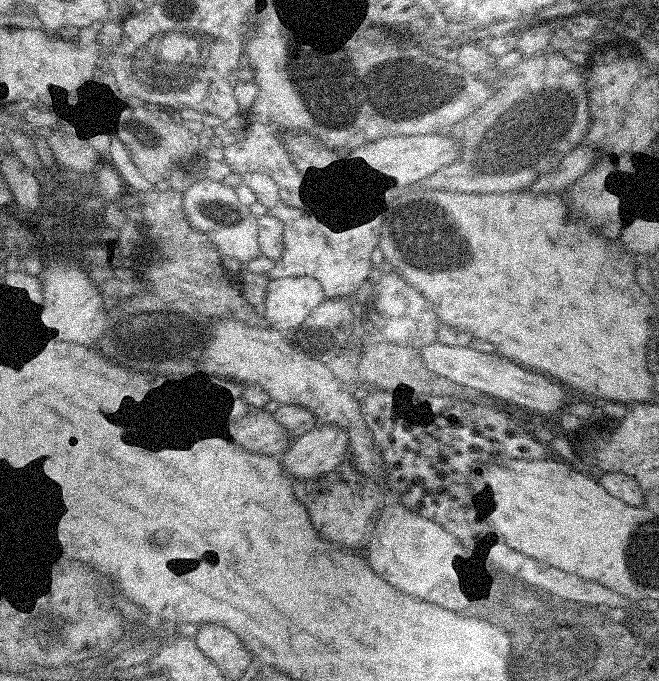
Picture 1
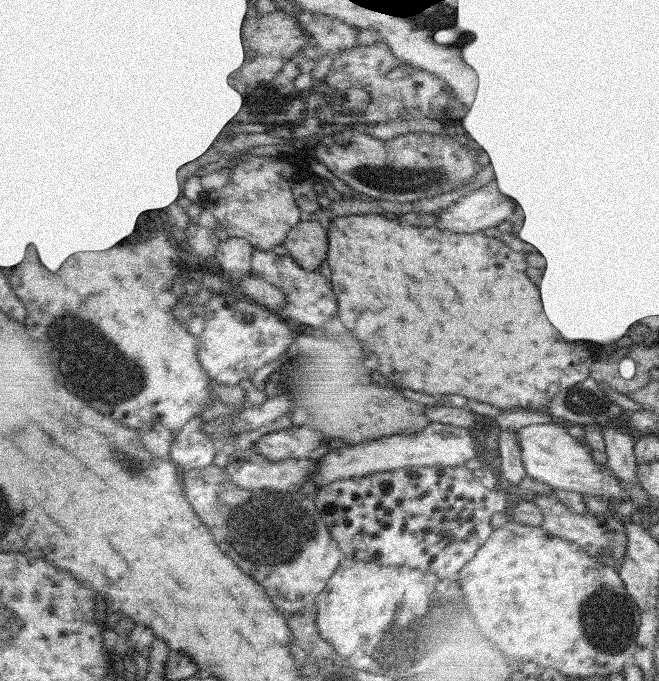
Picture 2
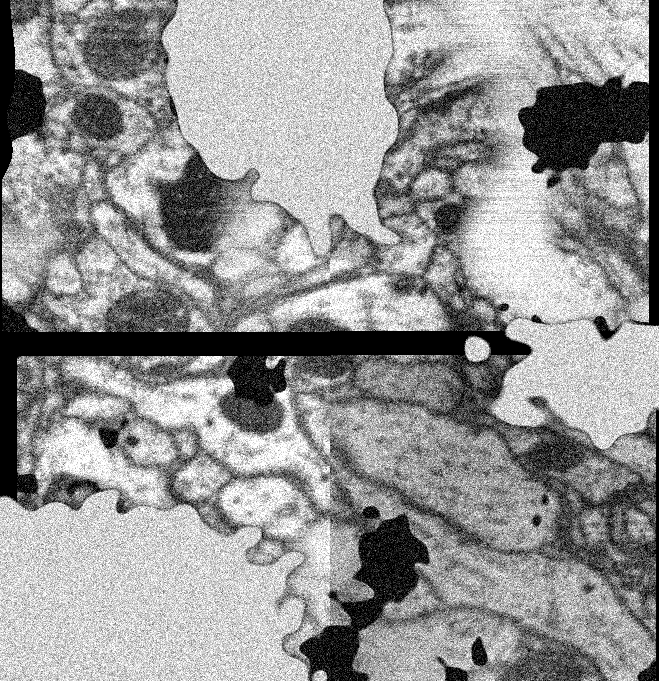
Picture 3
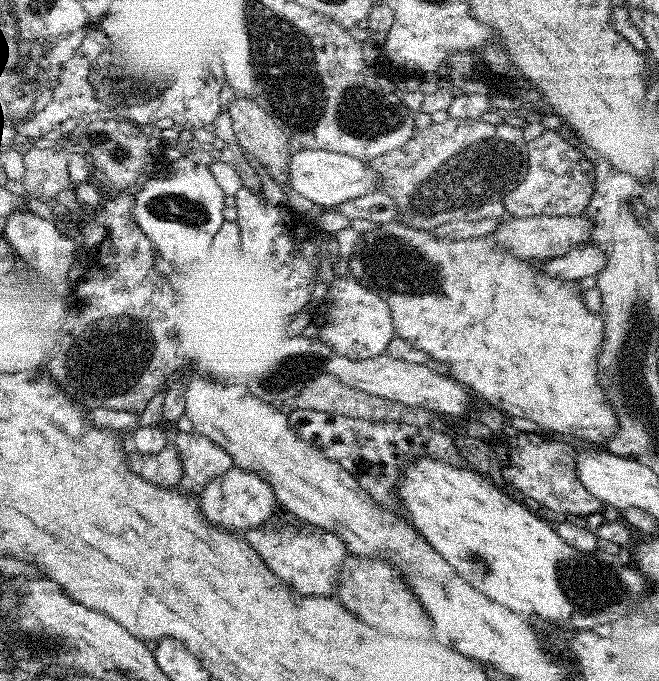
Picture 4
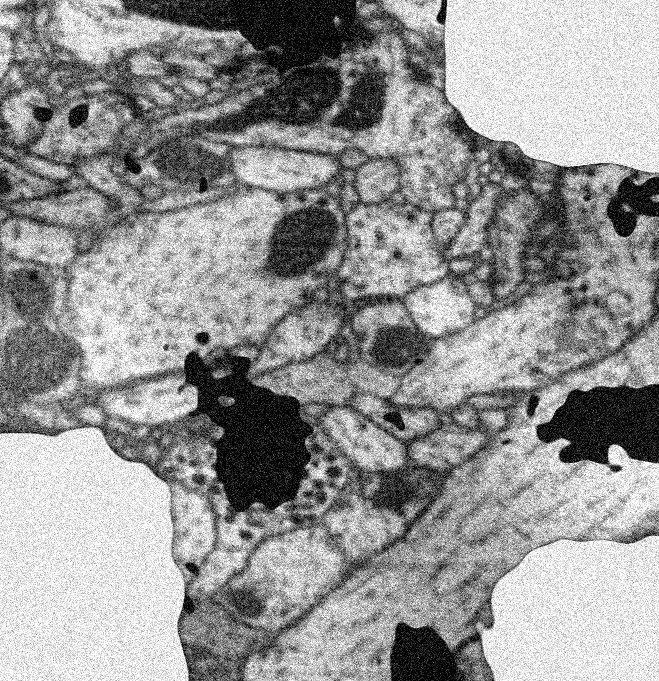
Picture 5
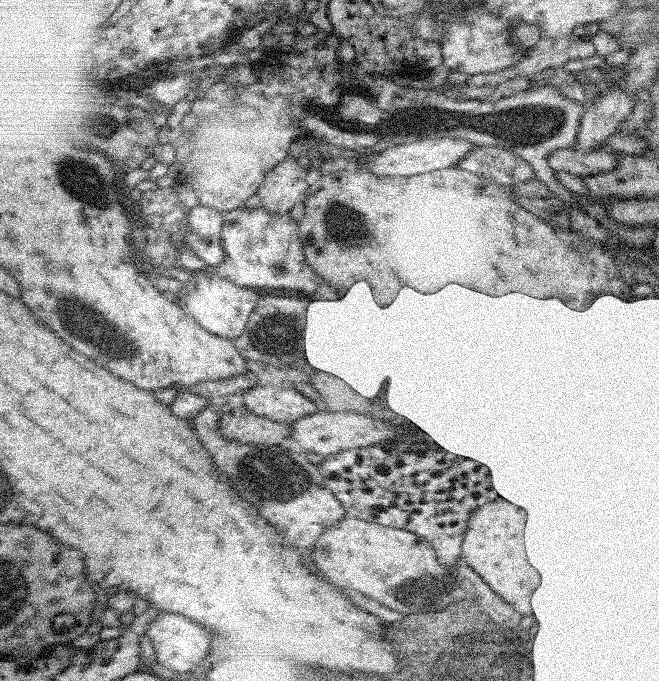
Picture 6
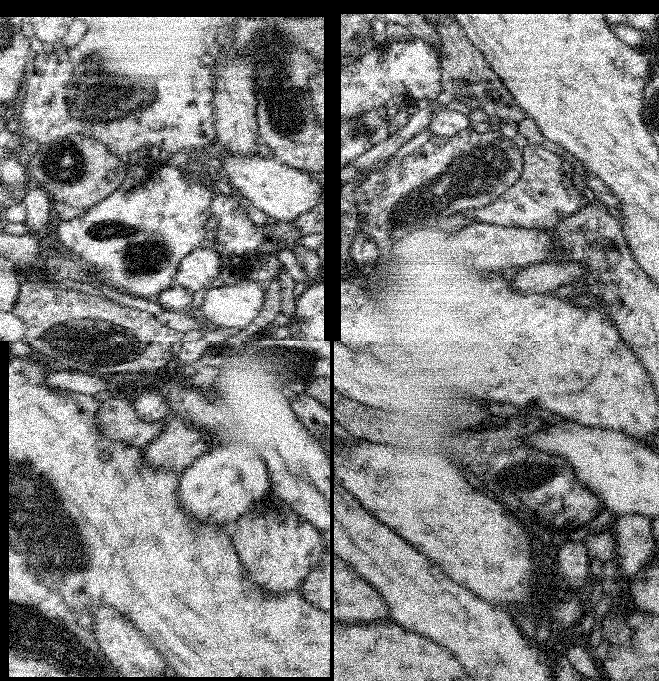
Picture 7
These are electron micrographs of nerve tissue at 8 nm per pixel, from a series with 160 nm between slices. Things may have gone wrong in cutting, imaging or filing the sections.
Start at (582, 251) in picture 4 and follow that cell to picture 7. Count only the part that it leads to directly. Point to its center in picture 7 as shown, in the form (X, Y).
(544, 278)

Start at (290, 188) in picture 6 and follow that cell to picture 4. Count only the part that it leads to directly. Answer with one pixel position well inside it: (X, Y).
(255, 131)

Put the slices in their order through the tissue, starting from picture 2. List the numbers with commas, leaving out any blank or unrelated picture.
2, 6, 5, 1, 4, 7, 3

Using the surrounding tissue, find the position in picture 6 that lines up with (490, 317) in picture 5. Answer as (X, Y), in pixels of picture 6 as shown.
(171, 313)

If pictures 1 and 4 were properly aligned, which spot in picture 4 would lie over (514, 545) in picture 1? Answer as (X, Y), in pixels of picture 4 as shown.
(476, 575)

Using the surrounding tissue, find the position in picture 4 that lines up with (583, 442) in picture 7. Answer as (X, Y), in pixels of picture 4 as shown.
(561, 458)

